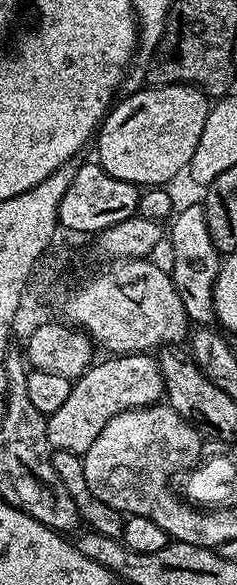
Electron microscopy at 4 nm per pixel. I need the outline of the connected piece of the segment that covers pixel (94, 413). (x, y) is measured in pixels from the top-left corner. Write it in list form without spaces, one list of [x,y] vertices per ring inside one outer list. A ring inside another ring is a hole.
[[[153,354],[106,357],[103,363],[95,362],[71,382],[64,405],[60,405],[60,409],[47,418],[46,436],[54,451],[71,451],[73,455],[81,457],[92,441],[100,437],[104,425],[108,425],[112,417],[137,407],[155,406],[163,395],[162,374]]]

